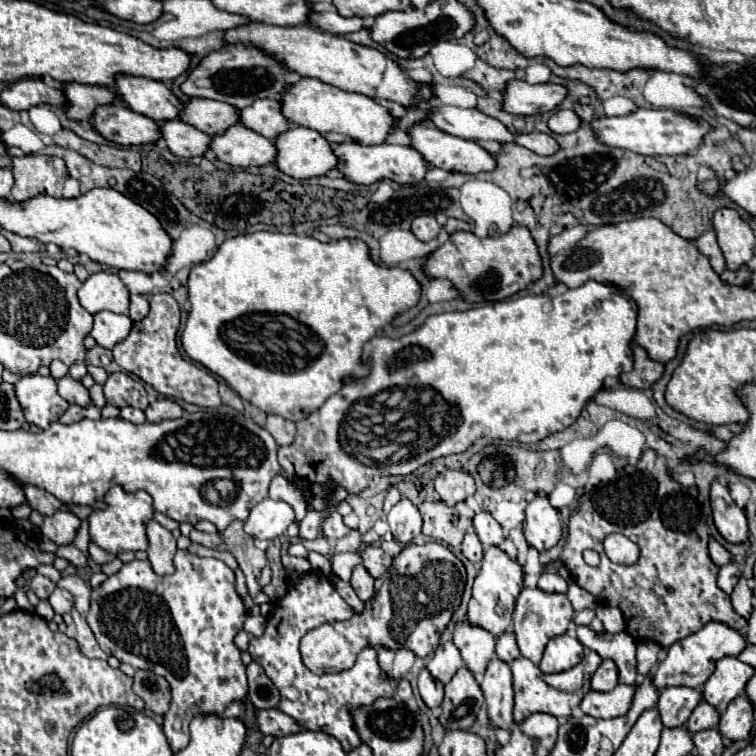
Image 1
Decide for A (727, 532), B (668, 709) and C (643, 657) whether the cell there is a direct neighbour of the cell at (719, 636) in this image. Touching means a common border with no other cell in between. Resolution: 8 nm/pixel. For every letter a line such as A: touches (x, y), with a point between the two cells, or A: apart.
A: apart
B: touches (682, 686)
C: touches (652, 670)

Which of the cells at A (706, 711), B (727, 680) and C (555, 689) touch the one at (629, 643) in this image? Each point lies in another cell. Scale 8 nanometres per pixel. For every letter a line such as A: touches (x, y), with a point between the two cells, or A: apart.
A: apart
B: apart
C: touches (595, 652)

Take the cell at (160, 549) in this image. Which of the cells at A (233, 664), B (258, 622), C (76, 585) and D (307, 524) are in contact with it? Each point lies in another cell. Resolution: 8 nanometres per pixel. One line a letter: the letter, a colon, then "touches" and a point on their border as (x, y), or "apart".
A: touches (163, 574)
B: apart
C: apart
D: apart

